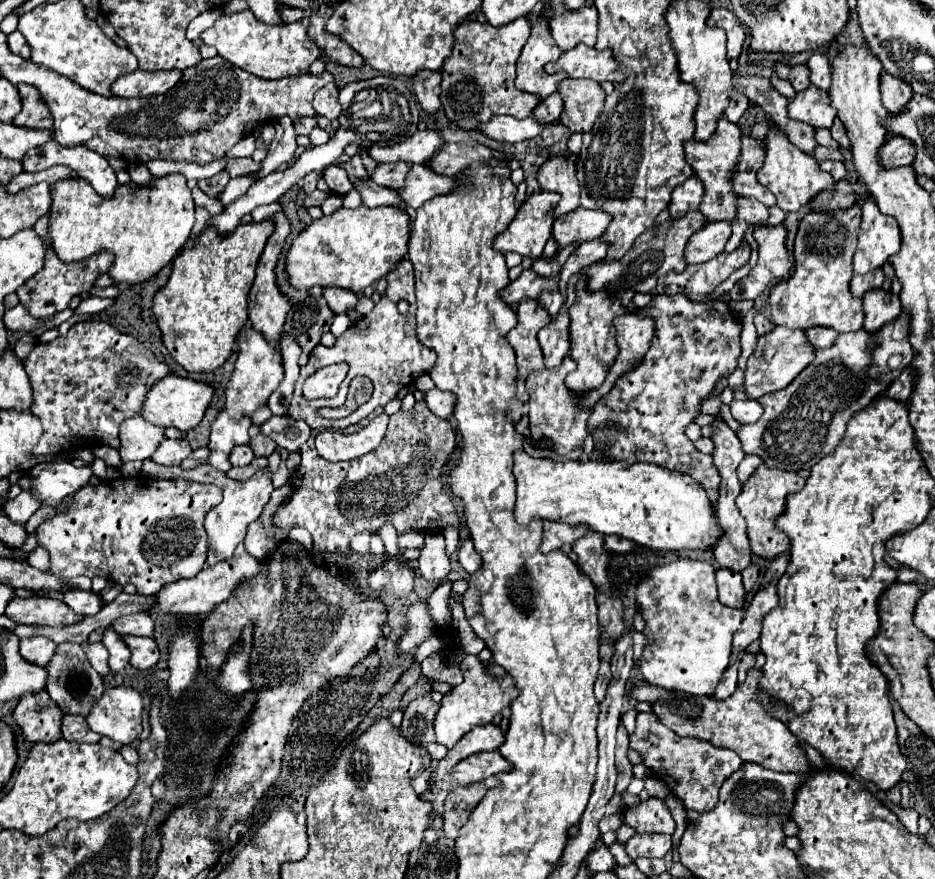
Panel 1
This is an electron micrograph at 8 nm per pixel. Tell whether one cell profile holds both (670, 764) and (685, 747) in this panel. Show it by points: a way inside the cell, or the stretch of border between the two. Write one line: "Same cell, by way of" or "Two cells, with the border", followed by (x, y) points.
Same cell, by way of (676, 756)

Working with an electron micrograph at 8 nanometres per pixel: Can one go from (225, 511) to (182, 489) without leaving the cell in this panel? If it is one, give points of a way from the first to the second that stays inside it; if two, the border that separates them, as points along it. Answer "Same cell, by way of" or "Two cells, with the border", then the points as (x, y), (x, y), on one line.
Two cells, with the border (216, 485), (221, 488), (221, 491), (223, 491), (223, 500), (215, 508), (212, 508), (212, 511), (208, 512), (208, 515), (205, 517), (205, 523)

